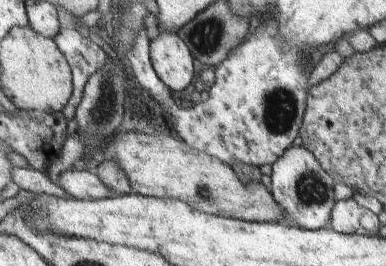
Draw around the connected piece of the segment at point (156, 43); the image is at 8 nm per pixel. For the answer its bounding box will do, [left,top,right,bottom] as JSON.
[151,32,196,90]

